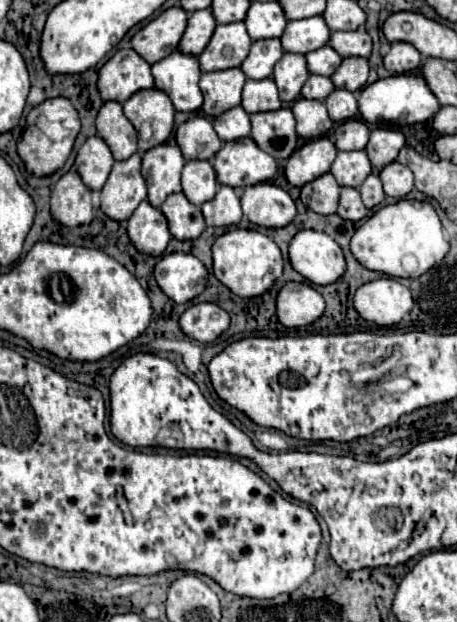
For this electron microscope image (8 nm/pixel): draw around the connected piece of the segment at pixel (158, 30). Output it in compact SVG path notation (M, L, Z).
M179 6L165 10L131 38L131 48L149 64L155 64L177 50L187 26L187 12Z

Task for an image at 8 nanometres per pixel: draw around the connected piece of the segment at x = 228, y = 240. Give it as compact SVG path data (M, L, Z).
M229 230L221 234L213 244L213 270L233 294L241 298L255 298L265 294L283 274L283 256L279 246L257 230Z

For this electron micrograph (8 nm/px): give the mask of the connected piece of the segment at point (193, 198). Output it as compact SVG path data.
M189 160L183 166L181 186L183 186L183 194L191 204L201 206L209 202L217 190L213 166L207 160Z

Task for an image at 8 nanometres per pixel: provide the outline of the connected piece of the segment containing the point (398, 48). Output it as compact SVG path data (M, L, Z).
M395 42L391 44L389 54L383 58L383 64L393 74L405 74L419 68L421 54L407 42Z

